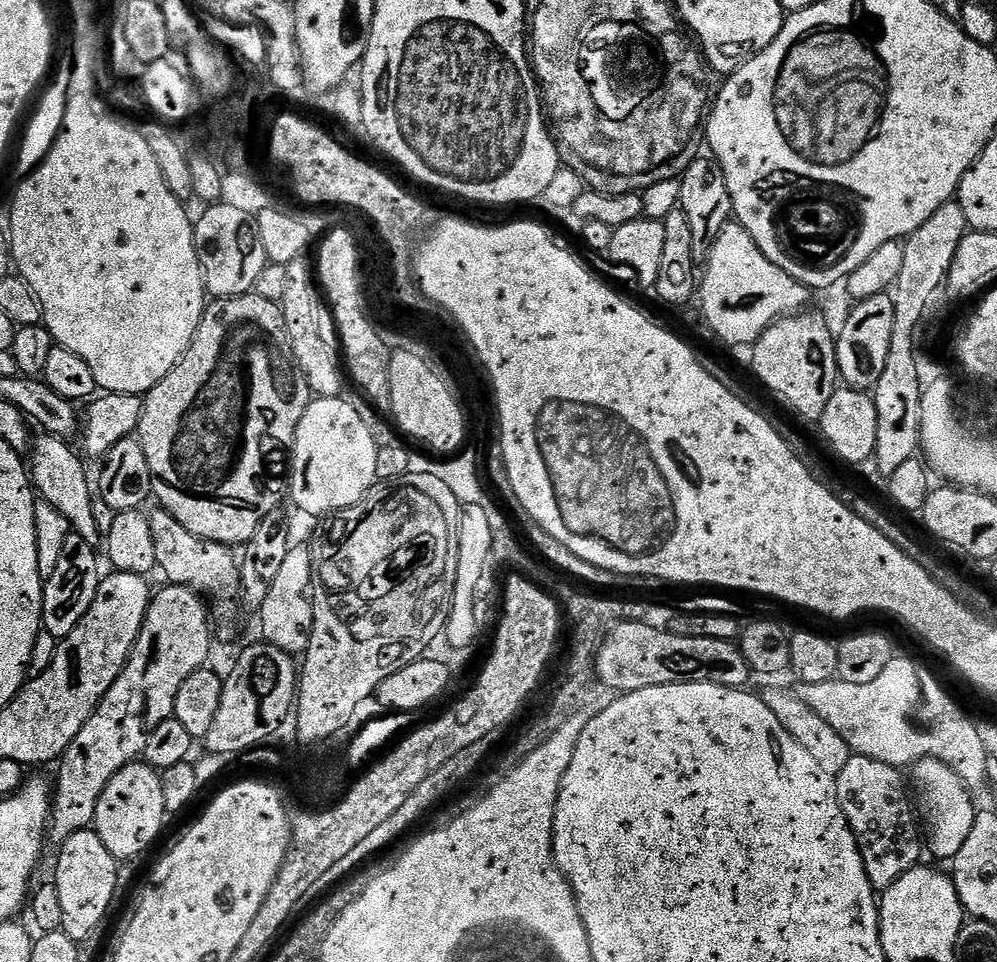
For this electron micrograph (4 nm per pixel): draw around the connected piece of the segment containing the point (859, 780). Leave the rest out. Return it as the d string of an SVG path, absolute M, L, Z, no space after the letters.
M854 754L850 762L846 762L846 766L842 766L840 773L834 777L842 814L846 814L846 822L862 854L866 874L872 887L877 890L890 887L894 882L898 882L898 878L902 878L902 874L921 863L922 828L921 825L920 828L916 825L918 812L914 807L913 797L912 800L908 797L910 784L906 776L904 781L904 776L901 769L886 762L878 762L878 758Z

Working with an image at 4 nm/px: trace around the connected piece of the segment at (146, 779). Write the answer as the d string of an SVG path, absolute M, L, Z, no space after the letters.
M143 762L130 763L124 769L118 770L102 790L102 798L98 798L96 807L96 818L94 821L94 831L106 842L106 850L116 856L117 861L132 860L135 856L140 856L156 839L160 836L160 831L164 828L164 803L162 802L162 782L160 772L151 768L149 764Z

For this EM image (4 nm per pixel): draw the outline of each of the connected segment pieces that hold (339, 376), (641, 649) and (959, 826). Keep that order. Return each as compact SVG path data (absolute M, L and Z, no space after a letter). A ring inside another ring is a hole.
M307 255L296 256L286 265L285 293L279 300L279 306L284 312L284 328L288 331L288 344L292 347L292 359L296 361L301 377L306 381L317 397L340 396L346 376L342 371L342 349L340 336L336 333L336 320L332 316L332 310L314 275L314 268L308 265Z
M619 621L595 653L595 675L613 692L623 694L650 686L681 682L709 682L727 688L741 688L752 676L739 647L729 640L684 637L666 628L635 621Z
M931 758L920 760L911 772L915 791L916 788L920 791L918 804L922 809L923 819L924 816L928 819L928 828L926 824L927 851L929 848L938 859L951 862L958 854L958 850L962 850L966 838L970 838L970 830L974 830L978 805L972 801L973 793L964 785L962 778L958 778L958 774L952 767L943 764L940 760ZM914 779L916 779L916 784ZM922 807L924 807L924 812Z

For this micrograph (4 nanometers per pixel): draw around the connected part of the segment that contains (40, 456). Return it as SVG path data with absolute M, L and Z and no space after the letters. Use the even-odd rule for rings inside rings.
M40 434L30 444L30 479L38 493L39 499L45 504L54 506L62 518L66 518L69 529L75 535L95 541L96 535L101 535L102 524L96 521L96 508L94 503L94 488L88 485L88 472L84 469L85 461L81 453L71 448L69 441L62 436ZM92 500L93 504L92 505ZM96 507L96 508L95 508Z

